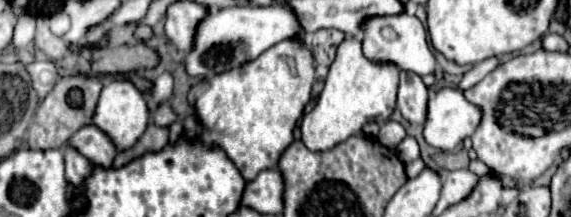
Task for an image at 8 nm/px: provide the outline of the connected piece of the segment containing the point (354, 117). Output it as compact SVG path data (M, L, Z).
M345 38L337 48L337 58L329 68L325 88L315 108L303 118L303 144L313 150L331 150L339 142L359 132L367 122L387 122L395 110L399 70L391 64L369 62L361 52L361 42Z

